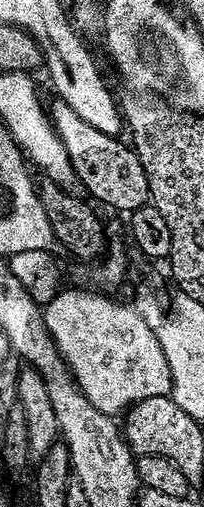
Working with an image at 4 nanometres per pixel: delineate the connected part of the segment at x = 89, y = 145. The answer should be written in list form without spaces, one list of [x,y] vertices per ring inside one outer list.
[[[58,100],[52,103],[49,106],[51,123],[57,136],[61,138],[61,144],[65,144],[65,152],[69,152],[78,185],[84,186],[88,190],[86,193],[96,203],[104,202],[115,210],[130,212],[148,205],[151,201],[149,180],[134,149],[122,137],[106,134],[90,124],[85,124],[85,120],[81,120],[81,116],[77,116],[77,112],[69,108],[69,104]]]

